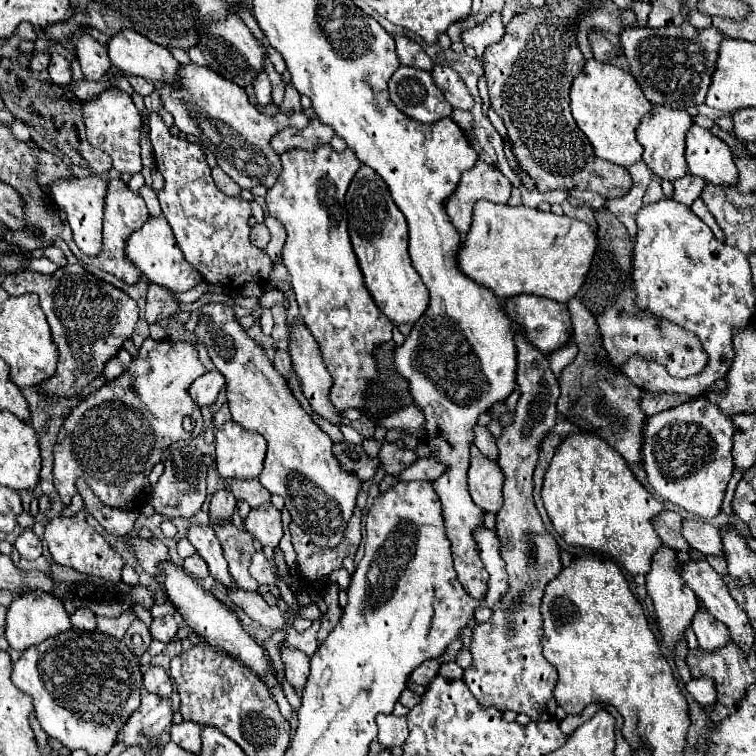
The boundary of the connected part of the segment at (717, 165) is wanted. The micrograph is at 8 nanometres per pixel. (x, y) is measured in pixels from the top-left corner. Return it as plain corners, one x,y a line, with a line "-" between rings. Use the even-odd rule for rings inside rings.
697,124
689,128
685,158
693,176
701,176
719,186
731,186
737,182
733,154
725,142
711,134
711,130
705,130

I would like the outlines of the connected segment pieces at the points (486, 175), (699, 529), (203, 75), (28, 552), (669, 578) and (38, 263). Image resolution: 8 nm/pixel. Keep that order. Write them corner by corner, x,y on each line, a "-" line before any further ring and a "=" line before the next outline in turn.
477,162
471,170
467,170
457,190
445,200
445,212
451,224
465,234
471,226
471,212
477,200
491,200
505,204
511,194
511,182
491,164
=
685,520
681,534
693,550
697,550
705,556
723,554
723,544
721,544
721,538
719,538
719,530
713,528
711,524
705,524
701,520
=
195,62
179,66
177,82
155,82
155,90
161,96
163,108
175,118
177,128
189,138
205,144
215,154
219,168
241,188
253,188
257,184
267,188
273,186
279,178
281,162
269,146
271,136
289,126
303,130
309,124
309,118
303,112
263,116
249,102
241,86
215,74
209,66
199,66
=
25,530
17,538
15,548
21,554
21,558
25,558
25,560
37,560
41,556
41,540
33,534
33,530
=
661,546
657,550
657,554
653,556
653,568
647,574
647,592
649,592
651,600
653,600
655,616
657,616
655,624
657,624
657,630
661,634
661,640
663,640
665,648
671,652
671,656
675,656
679,642
685,638
685,624
691,624
693,614
699,608
699,602
697,602
695,594
691,592
691,588
687,588
685,582
675,572
677,564
679,562
677,562
675,550
671,550
667,546
=
33,258
29,262
29,268
27,270
35,270
35,272
41,272
41,274
53,274
57,270
57,264
53,264
47,258

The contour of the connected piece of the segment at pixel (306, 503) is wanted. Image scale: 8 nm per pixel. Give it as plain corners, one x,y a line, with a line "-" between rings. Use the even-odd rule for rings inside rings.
219,302
201,306
195,336
197,344
207,348
211,362
227,380
225,394
233,420
241,428
257,432
267,440
267,458
259,482
271,494
279,494
285,500
293,522
297,522
317,546
337,546
353,514
361,480
339,468
337,458
331,454
331,438
311,420
297,398
293,398
281,374
273,370
265,348
247,334
233,308

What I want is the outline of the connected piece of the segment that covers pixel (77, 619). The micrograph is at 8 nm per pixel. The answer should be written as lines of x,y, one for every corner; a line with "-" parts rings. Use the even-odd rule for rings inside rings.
75,610
75,614
71,614
71,622
79,630
95,630
95,614
91,610

